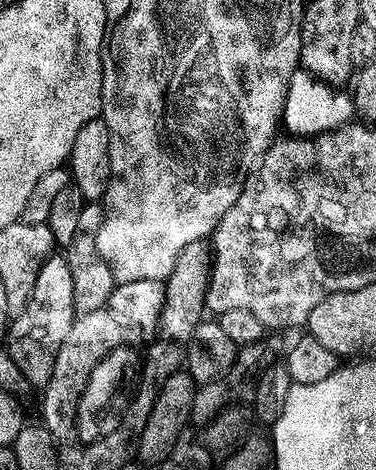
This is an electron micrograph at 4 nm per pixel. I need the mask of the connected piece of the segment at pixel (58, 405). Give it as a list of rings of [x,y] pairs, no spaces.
[[[105,308],[92,310],[92,314],[75,315],[72,330],[68,330],[68,338],[64,338],[64,346],[60,346],[60,354],[56,354],[56,366],[52,366],[52,378],[48,378],[48,382],[41,389],[40,423],[48,430],[48,434],[52,434],[55,442],[70,442],[75,439],[81,394],[88,386],[89,378],[97,364],[110,351],[123,343],[122,336],[124,337],[123,328],[106,312]]]

